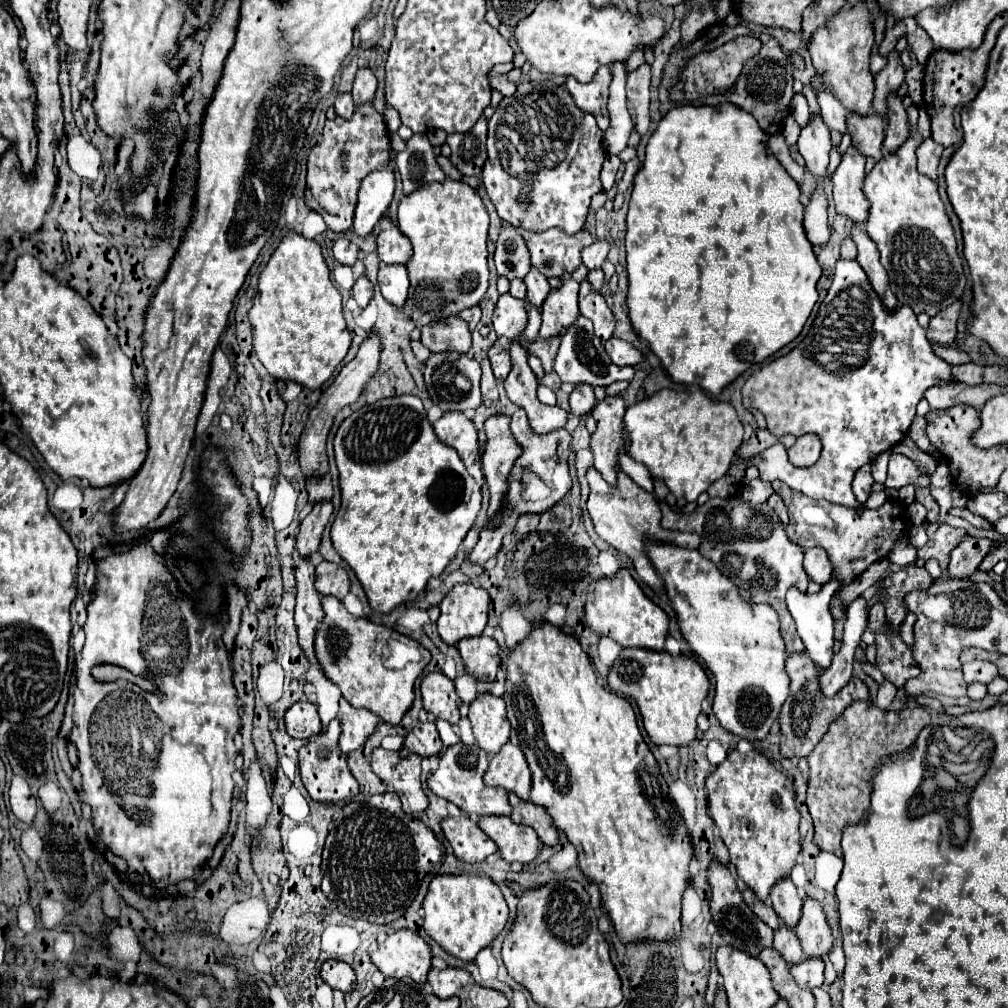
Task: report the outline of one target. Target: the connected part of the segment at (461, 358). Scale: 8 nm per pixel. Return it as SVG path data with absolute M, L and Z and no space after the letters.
M437 352L431 354L425 362L425 386L431 400L443 410L469 410L481 406L481 390L479 390L481 366L475 358L459 352Z

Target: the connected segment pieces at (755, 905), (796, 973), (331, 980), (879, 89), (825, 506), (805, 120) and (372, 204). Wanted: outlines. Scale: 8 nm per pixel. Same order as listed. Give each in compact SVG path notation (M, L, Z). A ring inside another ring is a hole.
M745 890L745 892L743 892L743 898L745 898L747 906L753 910L753 914L755 914L757 918L761 918L771 930L777 930L777 928L781 926L781 922L777 920L777 914L773 912L773 908L771 908L769 904L757 900L757 896L755 896L751 890Z
M803 960L791 968L791 974L799 988L819 988L823 984L823 962L821 960Z
M327 960L327 962L323 962L319 974L321 974L323 982L327 982L335 990L341 990L341 992L351 992L353 990L355 972L347 962Z
M891 52L889 64L885 70L875 74L875 98L873 98L873 112L887 118L887 96L895 94L905 80L905 70L897 52Z
M773 482L773 490L783 498L789 518L795 524L791 542L795 542L801 548L811 548L811 546L825 548L837 570L833 578L841 580L843 586L853 582L863 570L867 570L875 560L879 560L881 554L885 558L893 542L899 536L905 536L907 530L911 528L911 520L907 516L905 506L903 504L899 506L899 502L893 502L893 500L885 502L883 508L877 508L877 510L869 510L869 508L853 510L847 506L829 504L829 502L817 504L817 500L803 496L801 492L793 492L793 488L781 482Z
M795 94L791 108L793 108L793 118L797 120L797 124L801 128L805 128L809 124L809 106L807 106L807 100L801 94Z
M391 162L379 166L369 176L363 178L353 224L353 232L357 236L367 236L373 232L375 224L381 220L381 216L391 204L393 190L395 190L395 172Z

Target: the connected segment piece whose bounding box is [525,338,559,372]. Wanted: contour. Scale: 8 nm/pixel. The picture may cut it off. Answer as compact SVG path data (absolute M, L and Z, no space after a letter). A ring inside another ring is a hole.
M537 338L537 342L525 344L525 348L529 352L533 352L543 362L543 370L545 372L551 372L553 370L553 360L557 356L557 344L559 344L557 338L553 338L553 340L541 340L541 338Z

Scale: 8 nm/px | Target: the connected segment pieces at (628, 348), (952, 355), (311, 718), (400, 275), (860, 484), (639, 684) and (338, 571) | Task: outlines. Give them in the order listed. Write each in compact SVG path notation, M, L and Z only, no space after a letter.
M619 338L607 340L605 350L611 356L613 364L617 364L617 366L637 366L637 364L641 364L645 360L641 350L633 348L629 342L619 340Z
M933 344L933 348L937 350L937 354L945 360L945 362L949 362L949 364L965 364L965 362L969 362L969 354L967 352L963 352L963 350L957 350L957 348L947 348L947 346L937 346L937 344Z
M299 700L297 704L293 704L285 714L285 730L291 738L307 740L311 736L317 736L323 730L323 726L315 704L307 700Z
M381 264L379 268L379 288L381 294L387 302L391 302L395 308L403 308L405 300L407 300L407 290L409 290L409 278L407 278L407 270L401 268L399 264L393 268L385 268L385 264Z
M865 466L861 468L861 472L857 472L855 480L853 480L853 494L857 498L857 502L865 504L869 494L871 494L871 484L873 484L873 476L871 476L871 468Z
M623 648L609 668L607 682L613 692L637 702L643 726L653 744L687 746L695 740L701 702L707 698L711 688L711 682L697 660L689 656L671 656L665 650L655 652L647 648Z
M323 560L315 568L315 588L323 596L335 596L343 600L345 594L349 592L349 576L345 568Z

